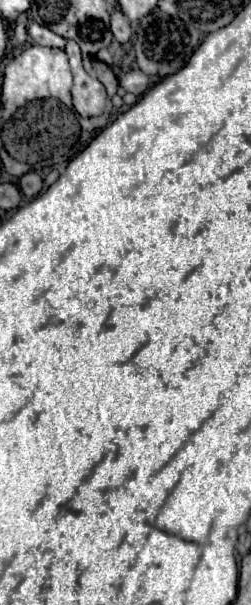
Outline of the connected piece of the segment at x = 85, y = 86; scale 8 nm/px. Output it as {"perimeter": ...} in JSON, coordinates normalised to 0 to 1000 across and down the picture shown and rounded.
{"perimeter":[[[267,66],[259,86],[275,93],[275,106],[283,106],[283,119],[291,119],[291,145],[283,145],[283,159],[291,159],[291,179],[307,182],[315,192],[331,195],[363,195],[363,192],[402,192],[410,179],[418,179],[418,142],[355,126],[323,106],[323,83],[291,66]]]}

